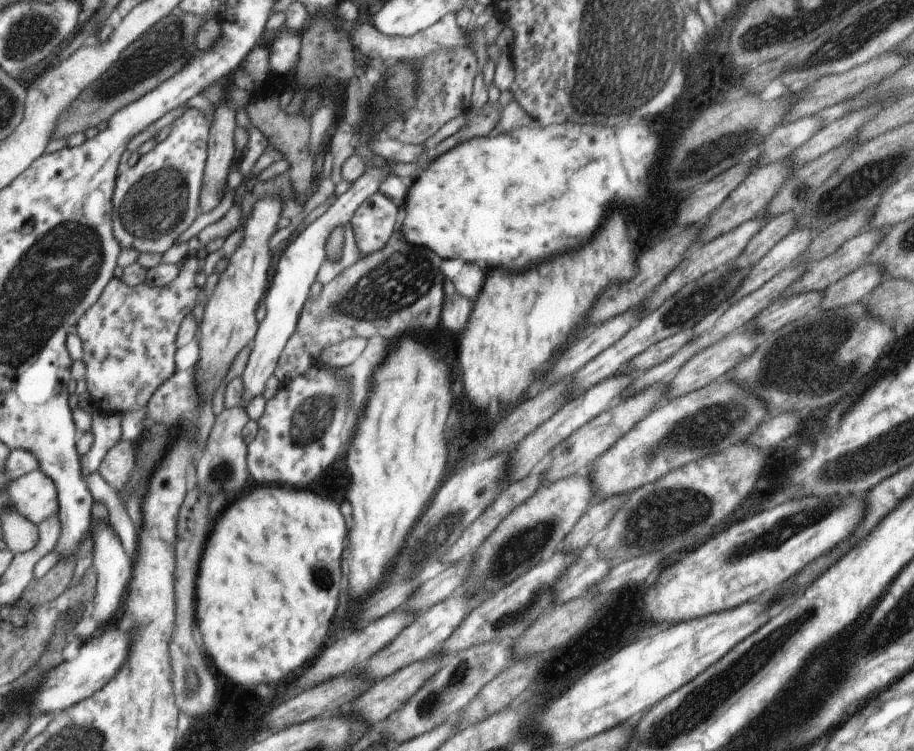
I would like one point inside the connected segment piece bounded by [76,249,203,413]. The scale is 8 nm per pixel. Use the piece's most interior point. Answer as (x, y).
(130, 336)

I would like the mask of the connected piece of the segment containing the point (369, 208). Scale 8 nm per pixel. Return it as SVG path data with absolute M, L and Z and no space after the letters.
M378 191L359 204L350 223L361 257L388 245L394 234L396 212L396 206Z

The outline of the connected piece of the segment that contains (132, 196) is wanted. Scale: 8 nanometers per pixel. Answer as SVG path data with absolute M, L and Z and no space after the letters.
M196 108L187 109L169 126L169 134L163 142L143 155L134 167L119 174L113 198L112 216L115 235L120 240L121 247L124 249L132 247L141 253L163 255L173 246L175 240L197 220L203 176L208 166L207 154L209 152L207 150L209 150L213 118L215 118L215 111L208 118Z

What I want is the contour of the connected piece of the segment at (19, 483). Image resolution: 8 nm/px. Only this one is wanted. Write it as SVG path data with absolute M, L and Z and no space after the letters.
M35 470L31 474L21 476L21 478L13 479L7 488L4 501L11 504L11 508L23 516L27 516L31 522L37 525L47 522L49 518L55 518L60 514L60 491L57 490L57 484L53 482L53 478L49 478L43 470Z

